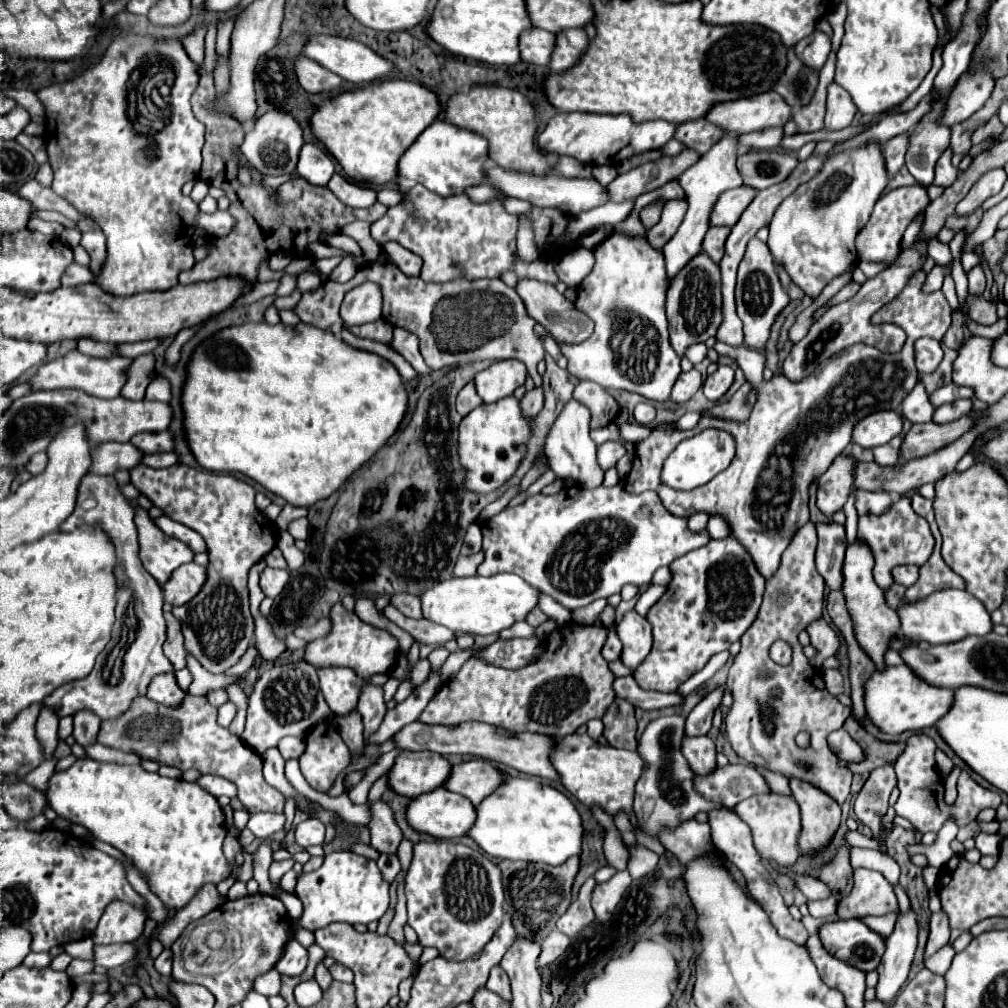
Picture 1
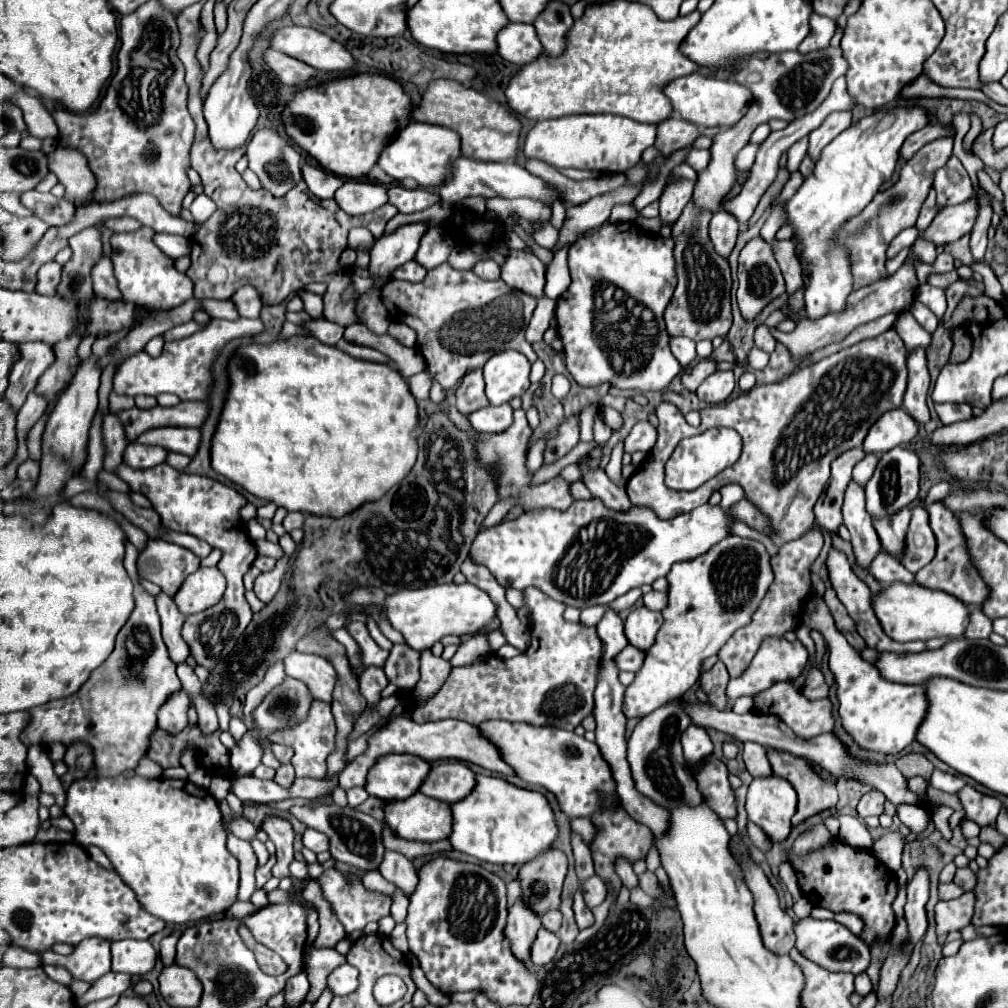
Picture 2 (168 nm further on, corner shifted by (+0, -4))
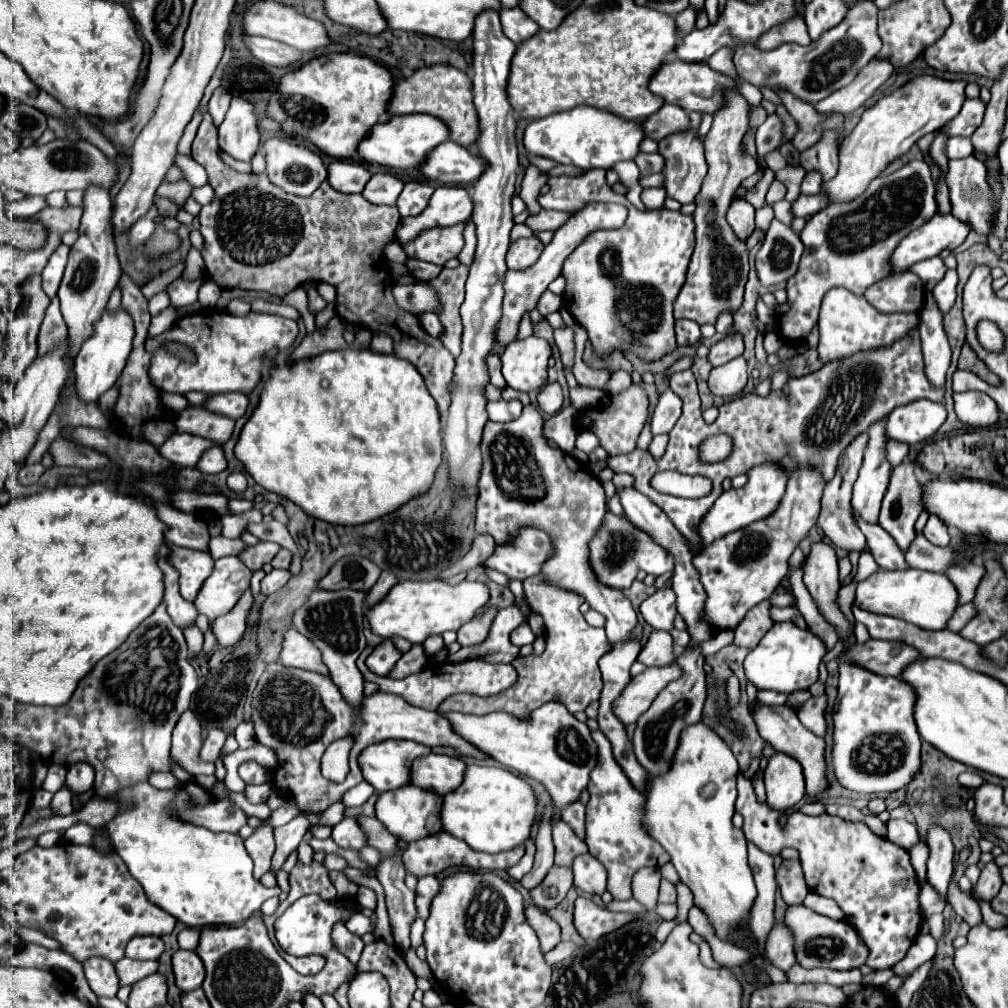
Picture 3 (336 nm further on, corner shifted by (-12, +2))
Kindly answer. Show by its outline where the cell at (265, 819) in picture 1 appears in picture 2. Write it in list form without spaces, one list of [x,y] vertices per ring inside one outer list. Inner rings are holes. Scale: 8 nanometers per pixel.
[[[240,817],[238,819],[232,819],[230,823],[224,821],[224,829],[228,833],[240,837],[240,839],[246,839],[246,841],[252,841],[256,837],[256,831],[258,831],[256,825],[252,825],[248,819],[240,819]]]

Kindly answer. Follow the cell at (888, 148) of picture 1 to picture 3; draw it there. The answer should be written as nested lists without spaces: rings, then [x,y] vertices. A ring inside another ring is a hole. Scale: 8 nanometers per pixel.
[[[966,99],[960,113],[954,119],[950,119],[940,129],[940,133],[948,135],[948,137],[970,137],[976,131],[976,127],[982,123],[984,109],[986,107],[980,99]]]

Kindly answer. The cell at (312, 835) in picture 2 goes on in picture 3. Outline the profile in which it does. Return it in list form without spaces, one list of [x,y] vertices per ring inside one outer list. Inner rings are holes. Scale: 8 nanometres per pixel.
[[[350,817],[342,819],[338,825],[332,827],[332,839],[342,849],[362,849],[364,847],[364,833],[360,833],[360,825]]]

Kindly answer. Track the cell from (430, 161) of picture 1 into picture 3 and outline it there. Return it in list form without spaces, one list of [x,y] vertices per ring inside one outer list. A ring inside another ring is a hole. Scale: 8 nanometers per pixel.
[[[426,114],[394,115],[388,123],[376,125],[360,143],[358,155],[368,163],[378,163],[396,169],[418,169],[426,159],[428,153],[434,151],[440,143],[448,141],[448,127],[444,121]]]

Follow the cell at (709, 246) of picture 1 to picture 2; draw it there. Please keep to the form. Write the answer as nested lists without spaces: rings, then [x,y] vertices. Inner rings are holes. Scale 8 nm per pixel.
[[[718,211],[712,221],[710,221],[710,239],[714,243],[714,249],[722,255],[728,257],[736,245],[738,237],[738,221],[734,215],[728,215],[726,211]]]

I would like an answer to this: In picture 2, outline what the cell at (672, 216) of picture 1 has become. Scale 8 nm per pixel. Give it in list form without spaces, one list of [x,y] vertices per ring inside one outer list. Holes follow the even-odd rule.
[[[674,179],[666,185],[662,197],[660,197],[660,217],[664,223],[672,223],[680,217],[682,209],[692,197],[694,181],[688,179]]]

